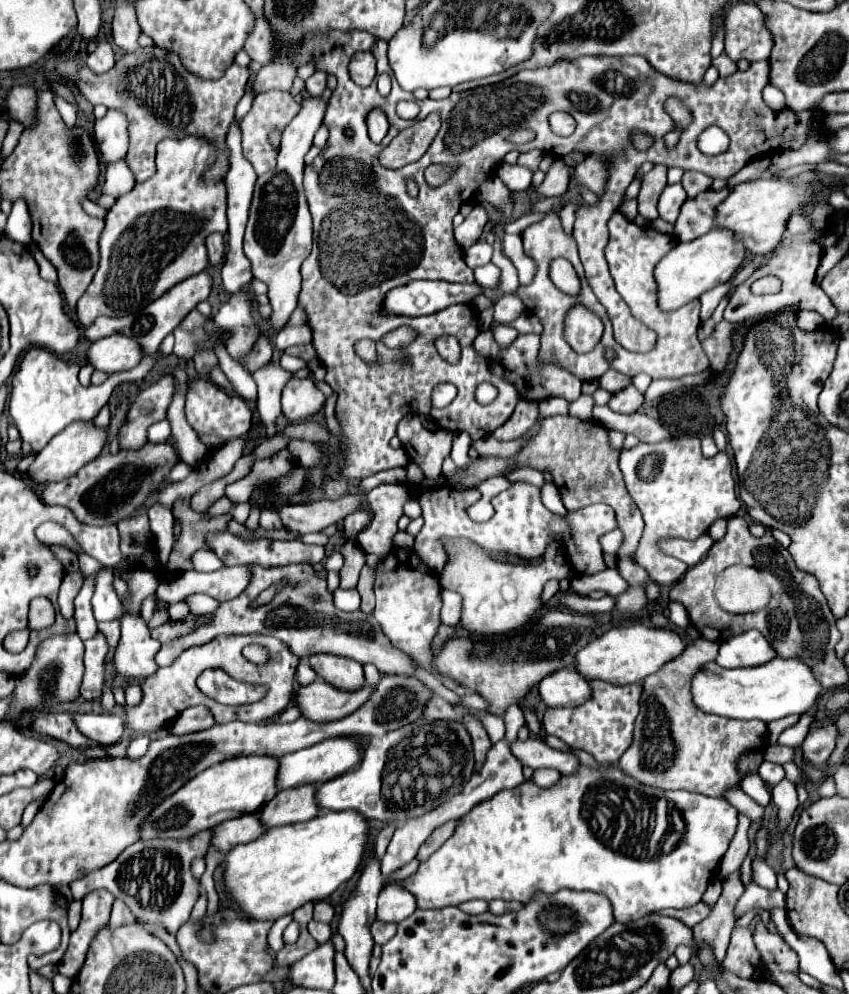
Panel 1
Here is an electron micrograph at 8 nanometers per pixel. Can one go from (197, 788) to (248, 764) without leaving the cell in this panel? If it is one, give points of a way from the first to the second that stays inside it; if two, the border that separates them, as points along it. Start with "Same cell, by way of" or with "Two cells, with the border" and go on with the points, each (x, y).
Same cell, by way of (221, 779)

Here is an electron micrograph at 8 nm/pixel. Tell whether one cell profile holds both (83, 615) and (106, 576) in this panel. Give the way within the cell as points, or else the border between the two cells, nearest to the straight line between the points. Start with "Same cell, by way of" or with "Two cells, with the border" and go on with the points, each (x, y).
Two cells, with the border (95, 578), (95, 591), (93, 594), (93, 600), (91, 600), (91, 604), (93, 607), (94, 619), (96, 619), (97, 622)

